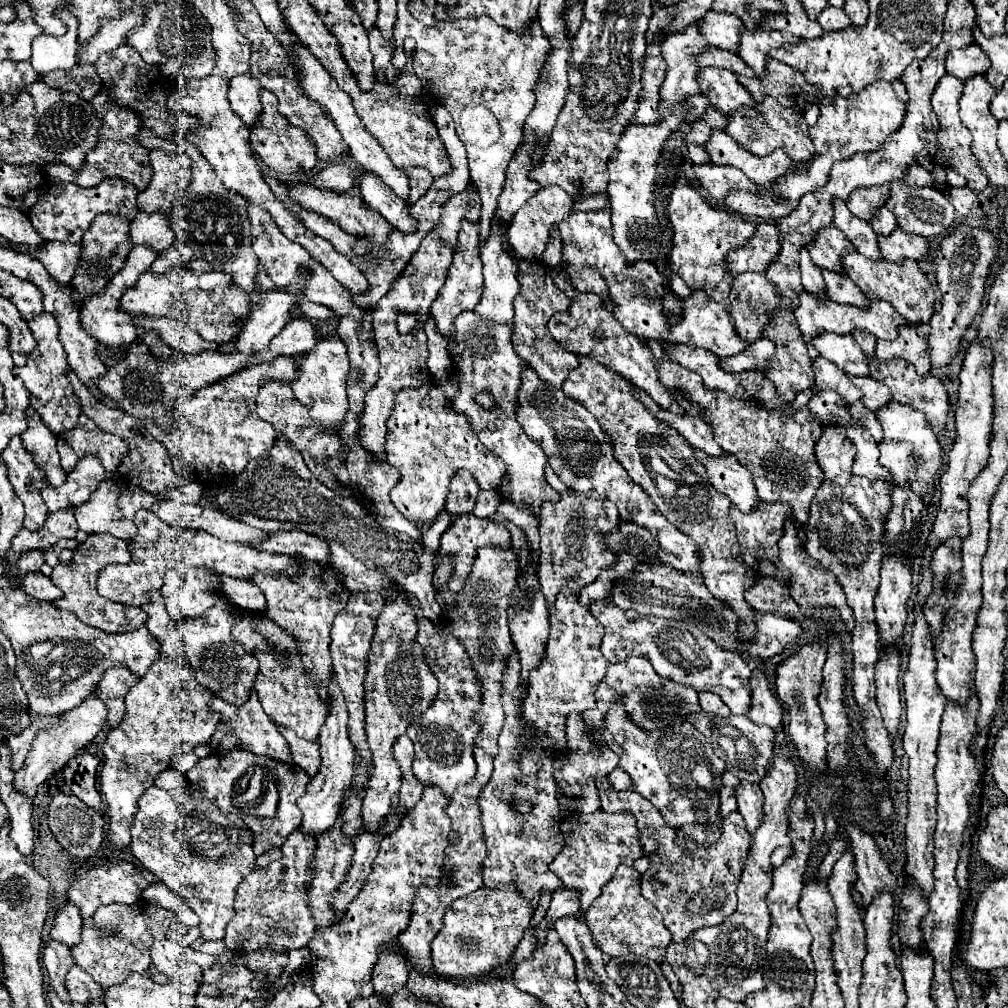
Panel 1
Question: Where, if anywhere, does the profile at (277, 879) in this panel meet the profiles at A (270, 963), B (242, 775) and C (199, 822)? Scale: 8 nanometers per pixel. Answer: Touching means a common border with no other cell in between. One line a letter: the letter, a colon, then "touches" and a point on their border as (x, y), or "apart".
A: touches (266, 947)
B: touches (287, 837)
C: touches (234, 902)

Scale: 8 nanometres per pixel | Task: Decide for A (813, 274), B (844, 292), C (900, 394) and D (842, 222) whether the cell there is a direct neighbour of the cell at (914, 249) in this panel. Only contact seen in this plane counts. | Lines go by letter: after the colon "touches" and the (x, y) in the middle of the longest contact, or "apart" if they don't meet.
A: apart
B: apart
C: apart
D: touches (877, 247)

